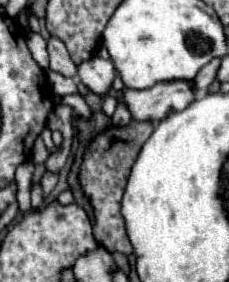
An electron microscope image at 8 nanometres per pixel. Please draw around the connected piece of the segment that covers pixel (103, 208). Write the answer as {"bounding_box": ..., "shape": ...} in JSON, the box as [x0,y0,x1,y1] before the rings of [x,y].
{"bounding_box":[81,121,153,255],"shape":[[[131,121],[127,127],[109,127],[101,135],[93,139],[89,145],[83,165],[81,165],[81,185],[87,197],[91,199],[91,205],[95,209],[95,227],[93,235],[107,251],[121,251],[125,255],[133,253],[133,247],[129,243],[129,237],[125,233],[123,217],[121,217],[121,199],[125,193],[125,185],[131,173],[131,167],[135,159],[139,157],[139,151],[143,149],[145,141],[153,133],[153,123],[139,123]]]}

